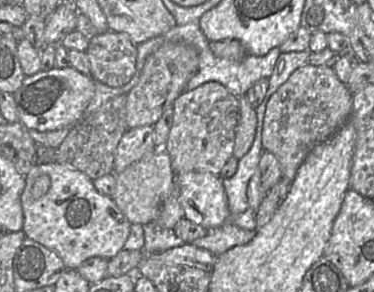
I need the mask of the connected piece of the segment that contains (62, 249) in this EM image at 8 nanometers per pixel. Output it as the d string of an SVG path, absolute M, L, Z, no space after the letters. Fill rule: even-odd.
M58 162L34 165L25 175L25 187L20 198L25 236L56 252L67 269L76 270L91 257L110 260L124 249L131 223L114 200L100 194L93 180L77 169ZM40 175L50 177L50 188L43 197L34 199L31 189Z

